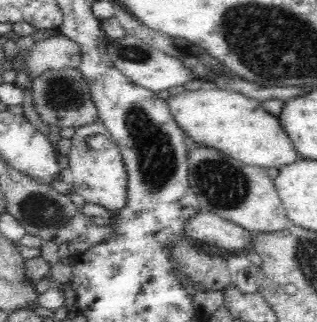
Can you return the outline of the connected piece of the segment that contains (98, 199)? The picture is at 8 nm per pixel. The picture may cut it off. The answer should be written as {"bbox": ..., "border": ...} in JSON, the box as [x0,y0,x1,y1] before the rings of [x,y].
{"bbox":[65,120,128,212],"border":[[[99,120],[82,124],[71,137],[70,153],[65,159],[66,166],[74,177],[73,190],[90,203],[102,206],[108,211],[118,212],[126,206],[128,176],[122,155],[111,138],[110,131]]]}

